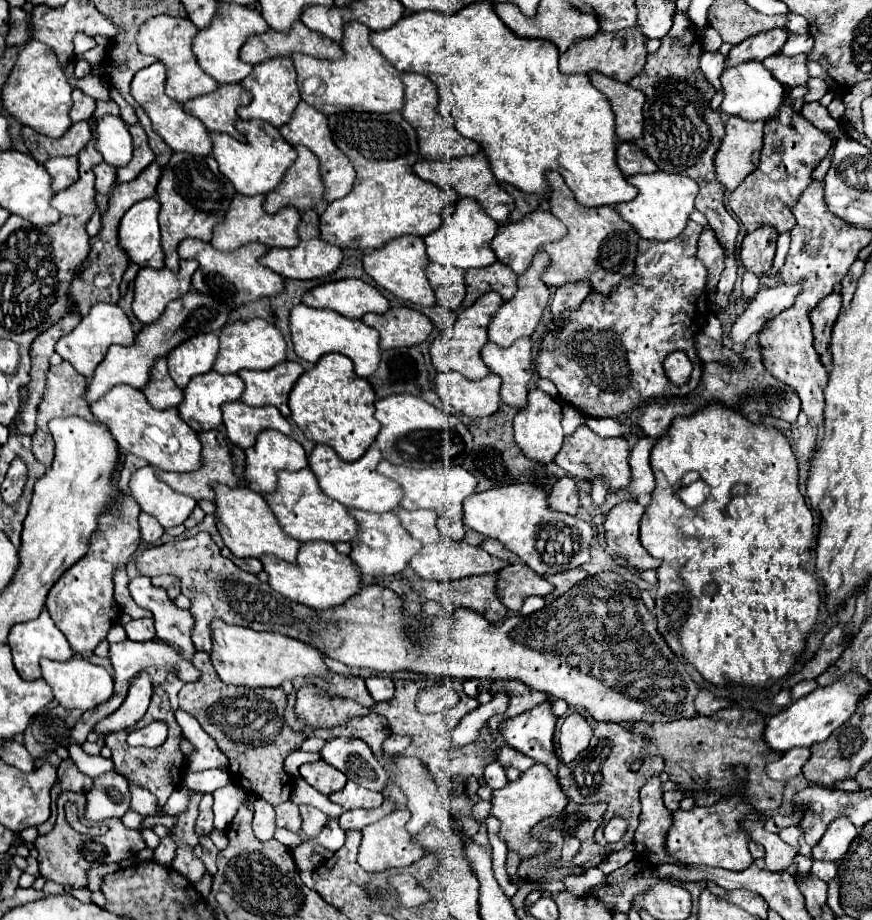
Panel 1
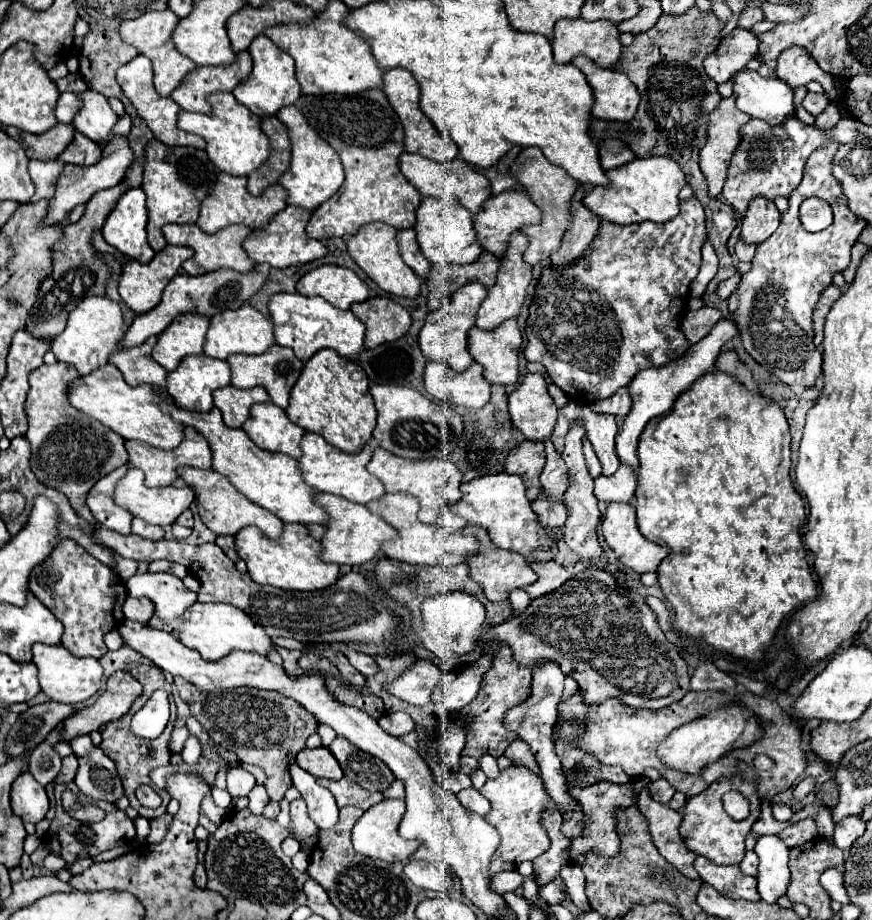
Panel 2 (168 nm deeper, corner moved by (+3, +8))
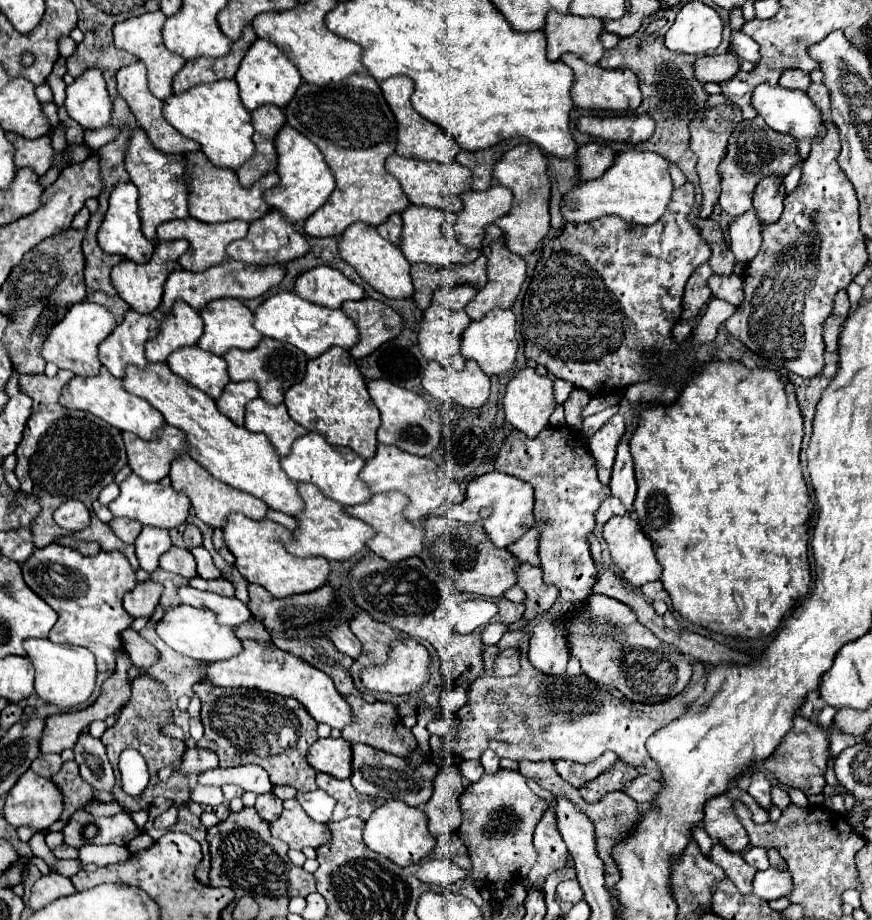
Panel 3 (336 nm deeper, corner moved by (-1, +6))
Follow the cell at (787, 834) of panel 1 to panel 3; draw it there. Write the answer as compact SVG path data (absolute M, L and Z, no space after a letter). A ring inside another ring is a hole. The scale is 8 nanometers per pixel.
M775 786L775 788L771 790L771 798L773 798L773 804L775 804L777 808L781 808L781 810L783 810L785 806L789 806L789 802L791 802L787 790L781 788L781 786Z

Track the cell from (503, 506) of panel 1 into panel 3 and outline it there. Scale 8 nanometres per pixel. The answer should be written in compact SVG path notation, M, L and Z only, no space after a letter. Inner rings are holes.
M497 470L483 474L467 484L465 500L461 504L453 504L447 516L463 524L481 522L491 542L497 548L505 548L507 544L513 544L513 540L519 540L533 526L533 486Z

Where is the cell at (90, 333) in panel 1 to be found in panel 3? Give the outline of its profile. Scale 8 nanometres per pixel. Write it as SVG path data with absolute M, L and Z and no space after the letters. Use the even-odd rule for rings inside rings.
M79 302L65 314L59 324L53 326L51 334L45 340L45 346L41 348L41 356L63 370L71 370L77 376L97 376L101 368L97 346L113 332L115 326L117 322L107 308L91 302Z

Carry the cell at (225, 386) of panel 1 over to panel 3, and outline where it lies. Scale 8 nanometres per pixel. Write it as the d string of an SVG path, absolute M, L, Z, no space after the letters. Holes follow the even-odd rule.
M199 346L181 348L173 352L167 362L177 376L185 378L189 384L197 386L211 398L219 398L223 388L229 384L225 360L201 350Z

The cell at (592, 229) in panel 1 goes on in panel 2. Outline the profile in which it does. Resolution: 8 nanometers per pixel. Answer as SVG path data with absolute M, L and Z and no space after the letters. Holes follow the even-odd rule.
M525 148L521 150L517 162L511 168L511 174L515 176L515 180L519 180L519 184L525 186L527 194L531 196L531 200L543 210L543 220L537 226L525 226L525 234L529 236L531 244L525 250L525 262L535 266L535 264L545 264L549 260L549 256L553 252L557 252L561 248L563 236L569 230L571 224L571 200L579 188L579 182L573 180L563 168L551 164L547 158L543 158L539 148Z

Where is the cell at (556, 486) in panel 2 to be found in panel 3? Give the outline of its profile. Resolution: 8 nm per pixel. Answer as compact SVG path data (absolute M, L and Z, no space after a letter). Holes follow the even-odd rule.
M531 528L525 536L521 536L517 542L509 544L507 550L523 564L539 566L539 556L537 556L537 528Z

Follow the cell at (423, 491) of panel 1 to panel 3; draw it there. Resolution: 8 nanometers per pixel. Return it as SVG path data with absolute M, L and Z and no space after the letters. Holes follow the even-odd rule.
M379 444L377 454L365 460L365 466L359 472L359 478L365 484L369 484L371 492L389 492L389 490L403 492L409 498L409 504L405 508L407 518L413 518L413 516L423 518L439 506L449 506L463 500L463 492L459 484L453 480L453 476L449 476L447 472L441 472L441 468L437 468L437 464L433 464L433 460L429 460L427 456L409 454L399 450L397 446Z

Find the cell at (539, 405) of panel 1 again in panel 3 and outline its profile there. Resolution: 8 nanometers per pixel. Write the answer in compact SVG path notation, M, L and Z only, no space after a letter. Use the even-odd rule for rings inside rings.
M529 366L511 376L503 396L503 410L507 422L511 422L517 430L525 432L529 438L535 438L549 424L549 416L553 414L555 406L557 402L553 398L553 382L547 376L539 376L535 368Z

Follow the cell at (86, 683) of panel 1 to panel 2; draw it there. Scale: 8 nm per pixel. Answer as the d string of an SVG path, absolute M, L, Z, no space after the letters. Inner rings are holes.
M35 644L33 646L33 664L39 670L39 684L41 690L55 702L63 704L79 704L91 698L103 680L103 668L97 658L77 658L63 646L47 646Z

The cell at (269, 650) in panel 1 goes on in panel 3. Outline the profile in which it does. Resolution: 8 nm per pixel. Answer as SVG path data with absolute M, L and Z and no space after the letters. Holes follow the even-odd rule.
M179 604L179 606L169 608L163 614L163 618L157 622L155 632L175 652L179 652L187 658L195 658L195 660L207 660L207 662L227 660L227 658L239 654L243 648L241 640L233 634L233 628L225 628L225 626L217 624L217 618L213 616L213 612L199 610L199 608L193 608L187 604Z

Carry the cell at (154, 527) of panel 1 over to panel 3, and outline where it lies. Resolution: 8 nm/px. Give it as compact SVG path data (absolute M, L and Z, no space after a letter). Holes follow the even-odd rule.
M143 526L141 534L135 540L137 560L145 572L153 572L159 566L159 556L171 548L169 532L155 526Z

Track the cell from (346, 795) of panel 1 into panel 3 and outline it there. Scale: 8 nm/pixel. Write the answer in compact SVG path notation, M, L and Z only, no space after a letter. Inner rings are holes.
M317 772L317 786L321 790L325 790L327 794L331 794L337 802L331 822L337 822L337 820L343 820L343 818L349 818L349 816L361 816L361 820L367 820L375 808L385 804L385 800L379 798L379 796L359 794L351 786L349 778L339 780L339 778L333 778L331 774Z

